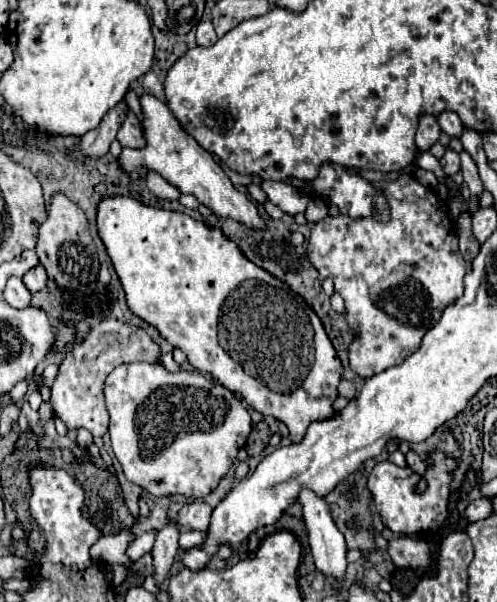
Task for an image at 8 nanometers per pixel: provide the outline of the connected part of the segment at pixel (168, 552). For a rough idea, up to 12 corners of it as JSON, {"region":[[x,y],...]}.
{"region":[[167,521],[151,551],[157,585],[177,551],[179,527]]}

